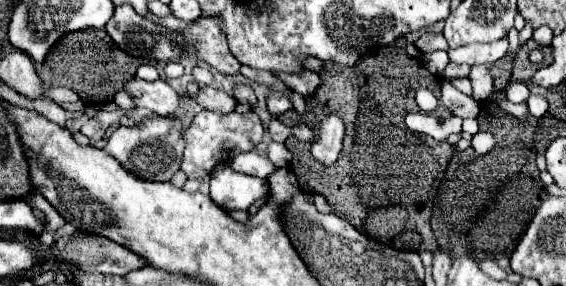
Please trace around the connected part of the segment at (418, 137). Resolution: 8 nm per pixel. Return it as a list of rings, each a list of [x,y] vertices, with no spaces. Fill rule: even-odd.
[[[396,38],[388,46],[372,48],[360,56],[356,66],[324,62],[318,76],[322,86],[306,98],[306,112],[298,114],[292,108],[278,120],[288,128],[298,124],[308,126],[308,122],[320,122],[320,116],[332,108],[342,110],[346,124],[344,148],[336,164],[324,168],[312,160],[306,142],[290,136],[286,148],[294,158],[288,168],[296,174],[298,186],[322,194],[334,214],[352,222],[352,226],[366,236],[386,244],[394,242],[396,236],[396,250],[432,252],[432,248],[438,248],[430,230],[432,202],[438,190],[438,172],[442,170],[444,178],[454,146],[448,140],[434,140],[426,134],[410,132],[404,124],[404,116],[418,110],[414,102],[414,92],[418,88],[430,88],[440,96],[440,78],[430,74],[420,60],[408,56],[406,38]],[[400,88],[408,88],[408,96],[402,96]]]

